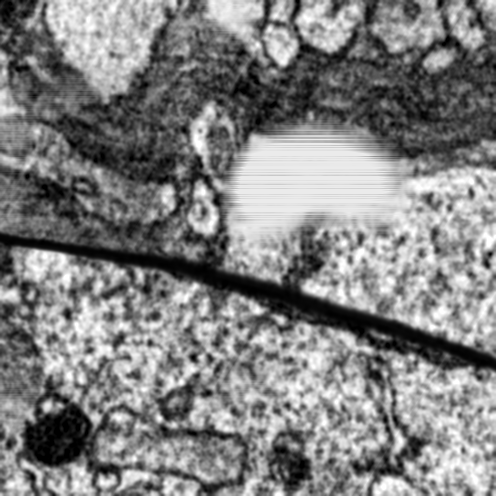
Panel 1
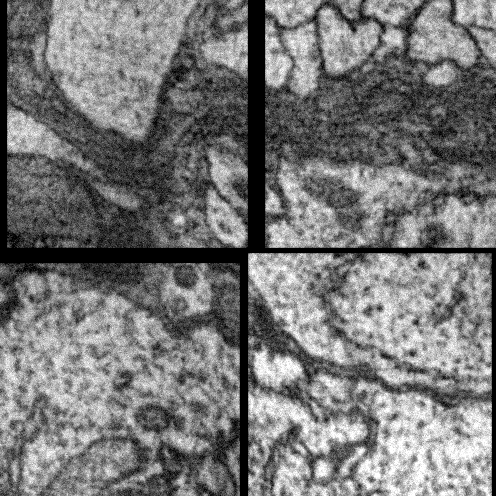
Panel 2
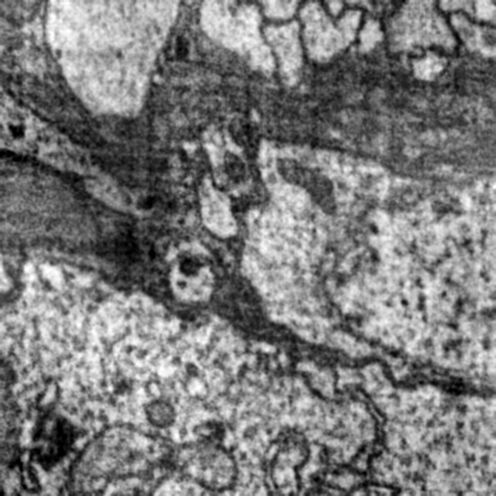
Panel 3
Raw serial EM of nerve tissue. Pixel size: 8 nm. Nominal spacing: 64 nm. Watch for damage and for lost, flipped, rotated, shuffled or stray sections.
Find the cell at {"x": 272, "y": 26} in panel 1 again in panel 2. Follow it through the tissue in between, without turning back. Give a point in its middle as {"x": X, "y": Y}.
{"x": 301, "y": 41}

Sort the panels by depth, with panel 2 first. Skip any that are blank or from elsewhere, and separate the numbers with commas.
2, 3, 1

